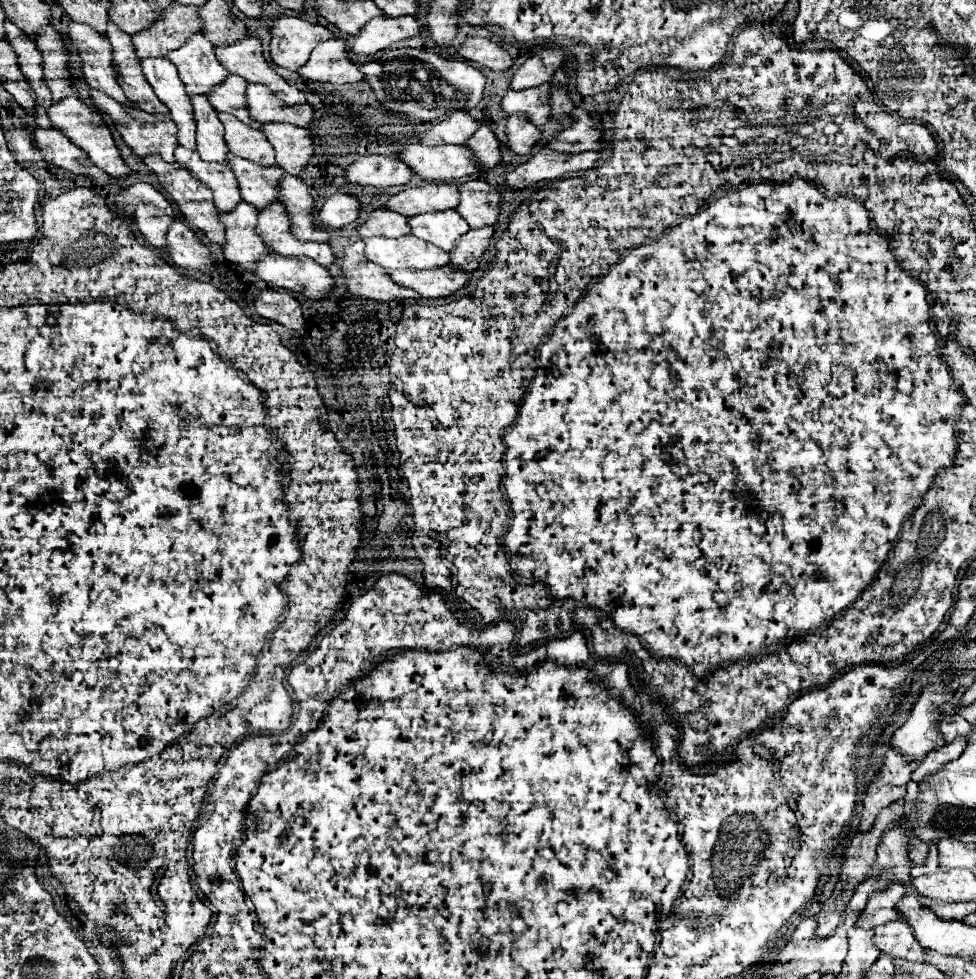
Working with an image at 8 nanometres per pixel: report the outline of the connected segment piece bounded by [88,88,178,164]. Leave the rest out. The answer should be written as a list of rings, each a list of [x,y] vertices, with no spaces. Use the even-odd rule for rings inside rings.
[[[88,88],[88,92],[90,92],[90,98],[92,98],[96,110],[112,118],[116,130],[120,132],[124,142],[134,150],[134,154],[138,154],[138,156],[160,154],[166,162],[172,162],[172,164],[176,162],[174,160],[174,148],[178,144],[178,140],[176,140],[176,124],[170,118],[166,118],[162,114],[142,112],[136,104],[118,104],[114,98],[104,96],[104,92],[98,92],[94,88]]]

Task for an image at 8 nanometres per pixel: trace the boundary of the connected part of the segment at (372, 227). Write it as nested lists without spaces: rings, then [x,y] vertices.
[[[372,210],[366,220],[356,228],[360,238],[370,238],[370,236],[390,236],[398,238],[404,234],[410,234],[410,228],[406,224],[406,218],[398,212],[392,210]]]

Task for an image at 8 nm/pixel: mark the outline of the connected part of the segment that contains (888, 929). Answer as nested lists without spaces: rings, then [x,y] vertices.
[[[894,920],[884,926],[876,926],[876,936],[874,942],[878,944],[880,950],[892,954],[894,958],[904,958],[912,962],[926,962],[928,950],[914,940],[914,932],[910,932],[910,926],[906,920]]]

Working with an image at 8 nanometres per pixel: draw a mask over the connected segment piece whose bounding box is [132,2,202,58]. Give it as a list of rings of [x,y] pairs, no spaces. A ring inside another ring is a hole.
[[[170,2],[150,28],[132,34],[132,44],[138,58],[166,56],[166,52],[180,48],[186,38],[200,32],[200,28],[196,6]]]

